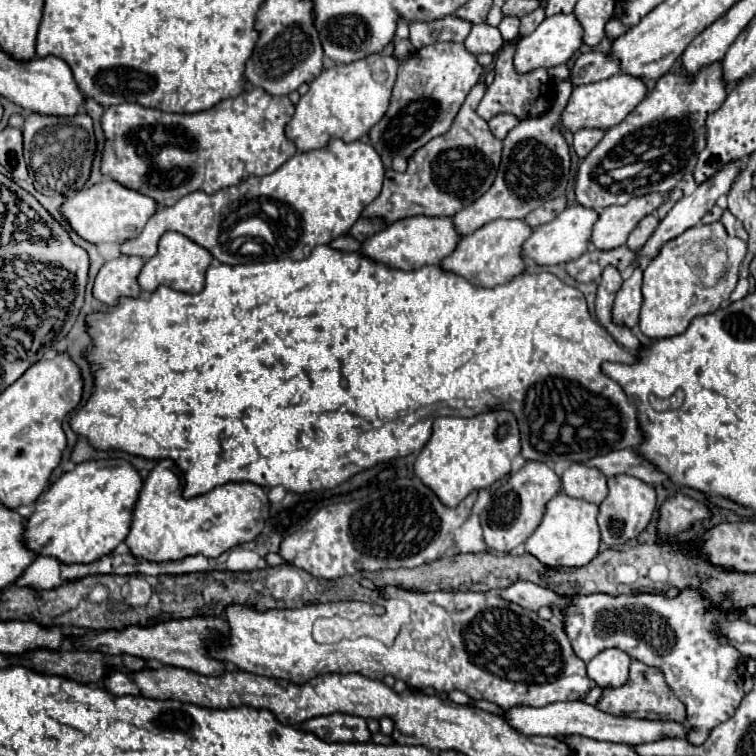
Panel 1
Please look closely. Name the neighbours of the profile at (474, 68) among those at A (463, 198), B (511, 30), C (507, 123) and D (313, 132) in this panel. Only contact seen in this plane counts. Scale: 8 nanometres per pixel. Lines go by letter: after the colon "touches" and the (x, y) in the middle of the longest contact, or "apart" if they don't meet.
A: touches (450, 125)
B: apart
C: apart
D: touches (389, 101)

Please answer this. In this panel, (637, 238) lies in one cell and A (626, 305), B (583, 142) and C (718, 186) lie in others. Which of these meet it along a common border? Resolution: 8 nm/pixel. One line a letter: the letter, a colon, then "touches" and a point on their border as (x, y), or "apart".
A: apart
B: apart
C: touches (648, 237)

